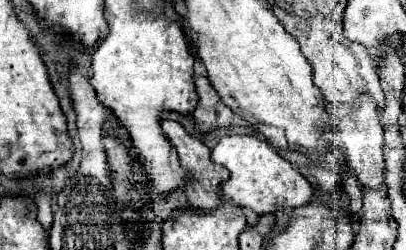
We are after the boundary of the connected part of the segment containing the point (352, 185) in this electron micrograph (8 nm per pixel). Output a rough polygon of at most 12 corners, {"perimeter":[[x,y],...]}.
{"perimeter":[[343,167],[344,191],[352,211],[361,210],[363,186]]}

